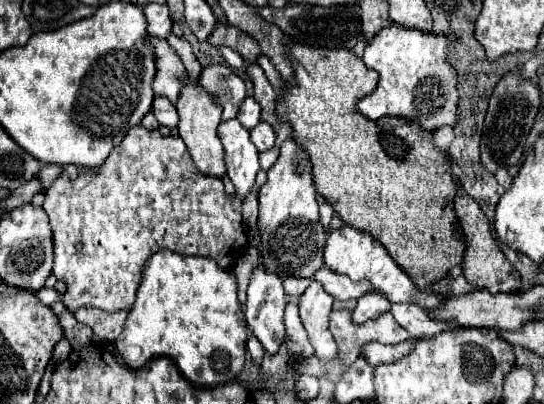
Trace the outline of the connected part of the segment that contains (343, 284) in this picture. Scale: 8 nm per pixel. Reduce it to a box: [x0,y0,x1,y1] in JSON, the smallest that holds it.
[312,266,374,300]

